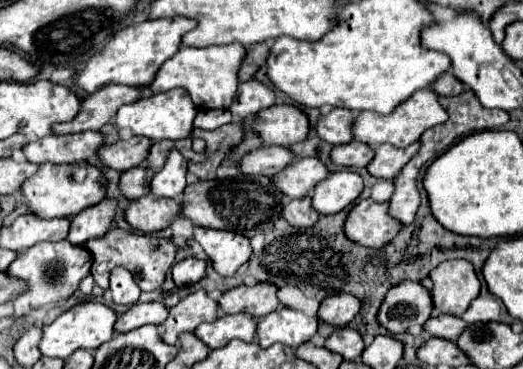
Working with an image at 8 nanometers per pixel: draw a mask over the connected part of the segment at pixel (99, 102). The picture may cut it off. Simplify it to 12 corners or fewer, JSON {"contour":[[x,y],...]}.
{"contour":[[107,85],[87,95],[73,121],[53,135],[99,131],[117,107],[139,99],[129,85]]}

